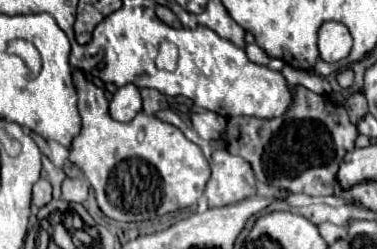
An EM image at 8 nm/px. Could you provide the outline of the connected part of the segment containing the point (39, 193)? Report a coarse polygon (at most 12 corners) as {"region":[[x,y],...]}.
{"region":[[37,180],[33,186],[33,204],[41,208],[51,202],[51,184]]}

